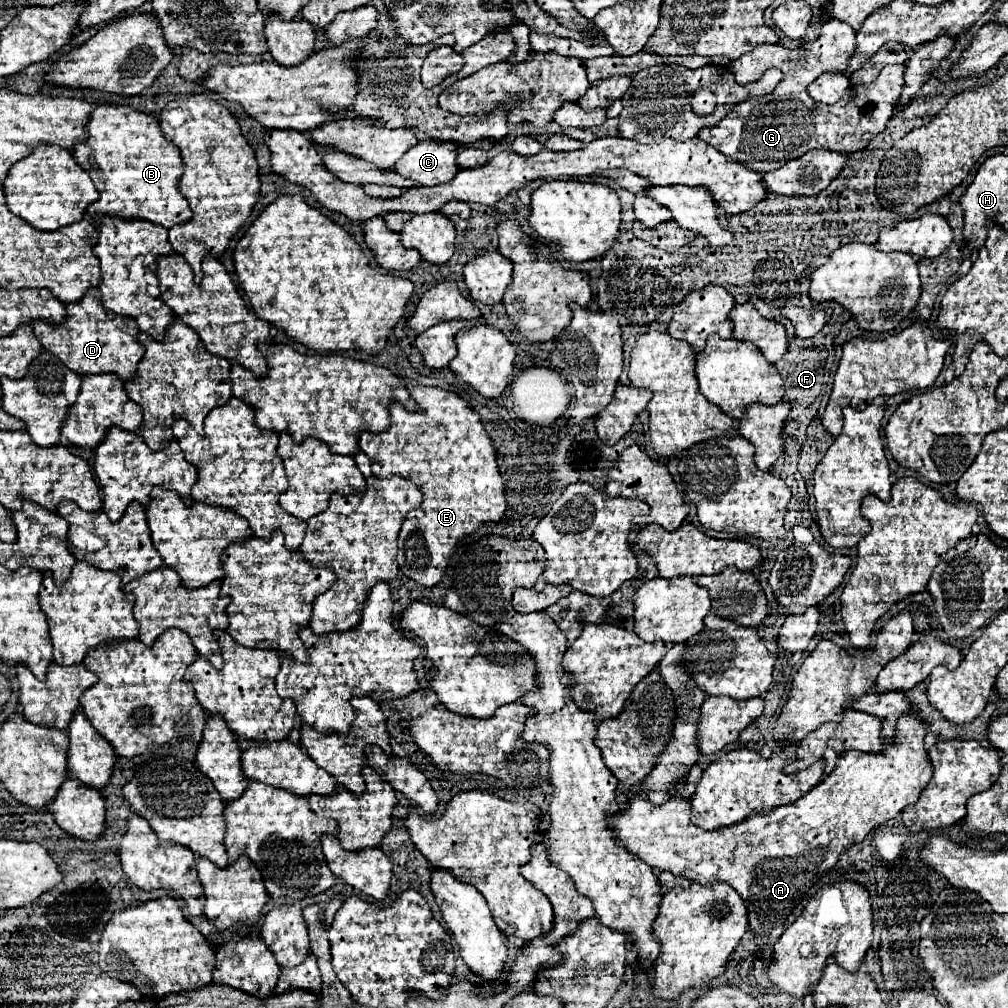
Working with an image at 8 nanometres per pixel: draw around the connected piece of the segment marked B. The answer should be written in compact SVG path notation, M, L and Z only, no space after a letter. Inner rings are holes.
M98 105L92 111L86 131L88 131L88 139L84 143L76 143L74 159L92 177L100 193L100 199L88 207L88 215L92 219L104 217L104 215L112 215L120 219L144 219L170 229L192 217L188 201L178 189L178 181L184 171L180 151L172 145L172 141L168 141L162 135L160 125L152 115L134 111L128 105Z

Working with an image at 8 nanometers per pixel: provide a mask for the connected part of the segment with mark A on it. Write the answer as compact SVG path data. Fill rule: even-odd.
M904 715L898 719L896 729L898 731L894 743L886 743L886 749L882 753L848 751L838 757L834 771L828 777L824 777L824 781L816 785L810 793L806 793L802 799L798 799L792 805L776 807L770 813L750 815L738 825L716 831L704 831L692 825L690 803L682 797L676 797L678 793L674 793L674 797L668 799L662 807L652 805L640 793L622 813L608 817L608 825L628 851L638 855L650 867L670 871L676 877L684 877L700 885L724 881L730 887L734 887L748 907L748 929L754 933L764 933L786 923L788 915L796 909L796 905L802 901L808 889L826 871L834 867L834 863L846 847L864 841L864 837L872 829L884 825L886 821L902 813L904 807L916 803L916 799L928 785L932 777L932 765L928 753L924 751L924 737L928 733L928 725L918 717Z

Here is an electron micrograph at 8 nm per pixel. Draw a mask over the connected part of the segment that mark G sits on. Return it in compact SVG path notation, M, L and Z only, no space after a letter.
M838 19L826 21L818 39L804 43L798 49L788 49L784 45L754 47L750 53L730 63L736 83L746 85L758 81L772 67L782 71L782 81L776 85L772 95L740 103L732 117L724 117L718 125L702 129L696 137L736 161L758 165L752 167L758 173L768 173L776 169L772 163L798 159L816 147L826 147L838 153L856 153L866 149L872 137L882 133L888 119L892 117L894 105L904 85L904 65L888 65L880 71L874 83L848 87L846 97L834 105L814 105L814 99L808 95L808 85L818 75L826 71L844 73L844 67L848 67L848 55L852 55L852 51L856 51L856 31Z

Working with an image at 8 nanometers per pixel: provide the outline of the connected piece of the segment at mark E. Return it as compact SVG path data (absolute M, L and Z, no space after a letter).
M406 383L408 391L420 403L420 413L406 411L400 403L390 405L392 425L384 433L360 433L360 449L372 463L374 477L390 479L394 475L410 479L424 495L418 511L410 511L398 537L400 571L420 587L436 587L444 579L450 557L458 541L476 533L486 523L498 523L506 517L504 481L498 471L496 451L484 431L476 411L448 391L418 387Z

